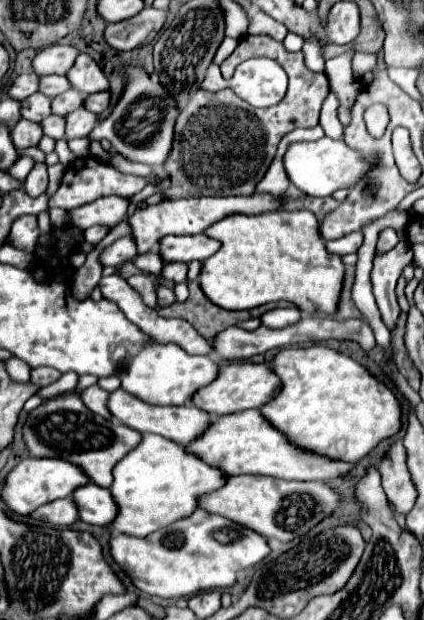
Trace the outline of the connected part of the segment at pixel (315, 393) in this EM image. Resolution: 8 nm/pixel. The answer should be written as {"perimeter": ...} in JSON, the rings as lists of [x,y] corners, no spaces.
{"perimeter":[[[323,345],[281,349],[271,367],[281,379],[281,391],[261,407],[261,415],[279,427],[295,447],[355,463],[401,427],[401,405],[393,391],[339,351]]]}

